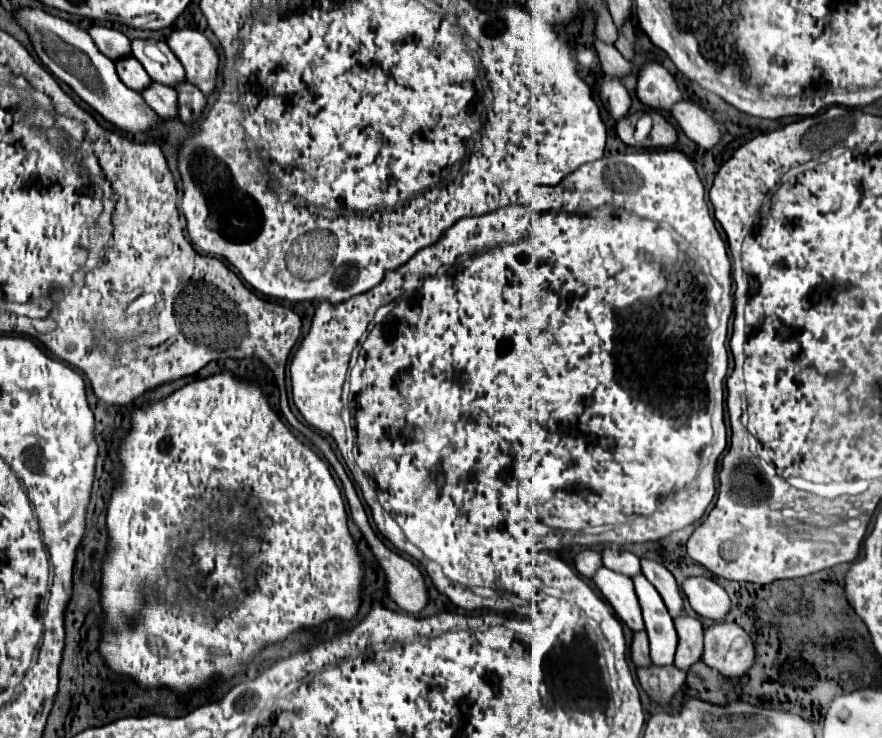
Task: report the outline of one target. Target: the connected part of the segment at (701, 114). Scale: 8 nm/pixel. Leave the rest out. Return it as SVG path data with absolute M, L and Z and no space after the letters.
M677 102L671 106L671 116L677 120L677 124L681 126L681 130L685 132L687 138L691 138L693 142L697 142L703 148L713 148L719 138L719 126L717 122L699 106L691 104L691 102Z

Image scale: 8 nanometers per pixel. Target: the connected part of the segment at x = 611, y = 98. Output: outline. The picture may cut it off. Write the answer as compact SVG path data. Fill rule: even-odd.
M605 78L599 90L599 98L615 120L623 118L631 106L631 96L625 90L625 86L619 82L619 78Z

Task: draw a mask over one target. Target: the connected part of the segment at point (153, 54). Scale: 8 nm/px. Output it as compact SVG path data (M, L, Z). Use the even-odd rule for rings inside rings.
M131 40L131 54L143 64L151 80L165 86L175 86L185 80L185 70L177 56L165 42L159 40Z

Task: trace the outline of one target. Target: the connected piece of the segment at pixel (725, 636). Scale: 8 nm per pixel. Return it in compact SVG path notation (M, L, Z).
M723 620L705 628L703 660L707 666L719 670L723 676L743 676L753 658L753 642L737 622Z

